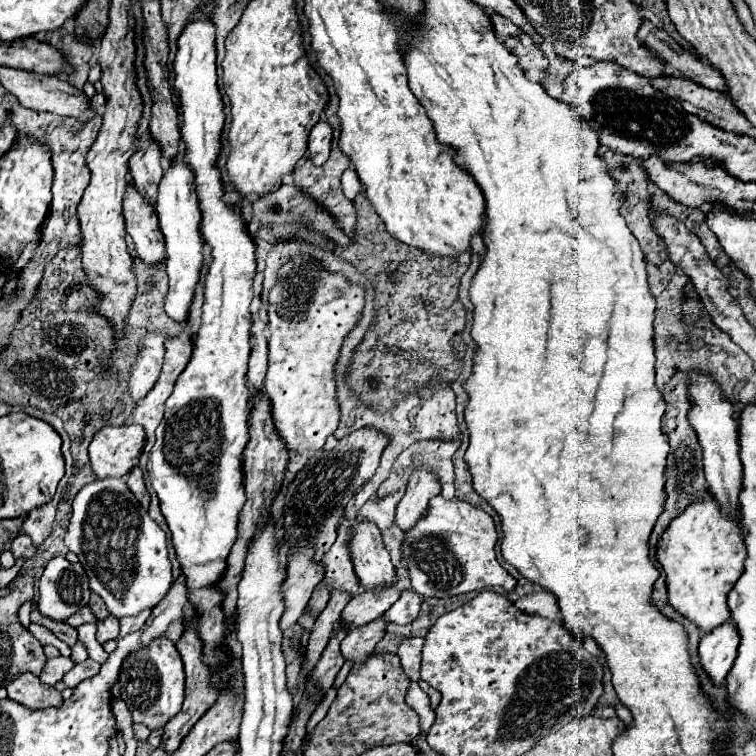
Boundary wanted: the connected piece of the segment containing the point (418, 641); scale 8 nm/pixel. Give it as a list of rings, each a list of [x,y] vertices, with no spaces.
[[[411,636],[411,638],[403,640],[399,644],[399,650],[397,650],[397,656],[401,658],[401,666],[403,666],[405,674],[409,676],[409,680],[413,680],[413,682],[419,682],[421,680],[421,676],[419,676],[421,648],[423,648],[423,638]]]

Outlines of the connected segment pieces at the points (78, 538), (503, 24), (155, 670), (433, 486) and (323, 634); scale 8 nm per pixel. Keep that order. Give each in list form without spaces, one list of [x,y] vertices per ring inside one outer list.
[[[123,478],[95,480],[81,488],[81,492],[73,500],[73,516],[65,534],[65,546],[79,556],[81,564],[85,564],[91,590],[103,598],[107,610],[115,618],[137,616],[143,610],[153,610],[165,598],[173,584],[167,534],[137,502]]]
[[[491,14],[491,22],[495,24],[495,32],[497,32],[497,38],[503,42],[507,36],[517,36],[521,30],[507,18],[499,16],[499,14]]]
[[[159,636],[147,648],[129,654],[119,676],[119,690],[121,700],[125,700],[133,714],[133,722],[141,722],[149,730],[163,728],[181,710],[185,698],[185,672],[175,644],[169,638]]]
[[[425,468],[415,470],[409,478],[403,500],[397,506],[395,524],[403,532],[407,532],[413,524],[417,524],[417,520],[421,520],[421,516],[425,516],[425,508],[429,508],[429,500],[439,492],[441,492],[441,484],[431,470]]]
[[[337,592],[337,594],[333,594],[333,598],[329,600],[327,608],[317,616],[315,628],[313,628],[313,632],[311,632],[311,636],[309,636],[309,644],[307,644],[307,658],[305,658],[305,664],[301,666],[301,672],[299,672],[303,680],[305,680],[305,676],[315,668],[315,664],[317,664],[323,648],[327,646],[327,642],[329,642],[329,638],[331,638],[333,624],[337,622],[337,618],[341,616],[341,612],[343,612],[343,608],[347,606],[349,600],[351,600],[349,594]]]

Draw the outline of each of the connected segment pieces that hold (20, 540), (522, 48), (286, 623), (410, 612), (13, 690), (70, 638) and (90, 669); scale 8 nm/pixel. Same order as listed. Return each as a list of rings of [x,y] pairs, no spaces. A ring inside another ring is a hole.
[[[19,532],[19,536],[11,542],[11,550],[15,558],[31,558],[35,554],[35,546],[31,542],[31,536],[25,532]]]
[[[509,38],[509,40],[505,42],[505,46],[507,46],[513,54],[519,56],[519,68],[521,68],[523,72],[527,72],[527,70],[545,70],[545,68],[547,68],[547,58],[545,58],[543,52],[539,50],[539,46],[535,46],[535,44],[525,46],[525,44],[521,42],[521,38]]]
[[[295,548],[289,556],[287,578],[283,582],[285,612],[281,616],[281,628],[293,628],[305,612],[315,586],[323,578],[323,564],[313,562],[313,548]]]
[[[403,590],[399,600],[385,612],[385,616],[393,624],[401,624],[401,626],[409,624],[417,618],[417,614],[421,610],[421,602],[423,602],[423,598],[417,592]]]
[[[25,672],[19,678],[15,678],[7,686],[7,694],[11,700],[17,700],[33,710],[59,706],[63,702],[61,694],[53,686],[41,684],[41,680],[37,676],[33,676],[31,672]]]
[[[37,606],[31,610],[30,619],[31,621],[39,623],[51,630],[55,636],[66,642],[70,647],[78,641],[78,632],[76,628],[73,628],[64,622],[56,622],[42,616]]]
[[[87,658],[85,662],[75,664],[75,666],[63,676],[63,682],[65,682],[67,688],[75,688],[81,680],[87,680],[87,678],[95,676],[95,674],[99,672],[99,668],[101,668],[101,664],[97,664],[97,662],[93,662],[91,658]]]

